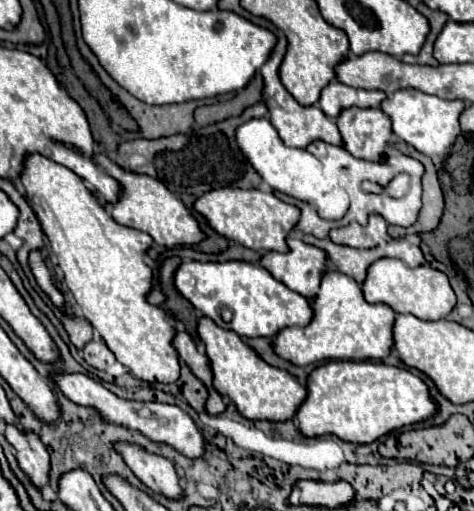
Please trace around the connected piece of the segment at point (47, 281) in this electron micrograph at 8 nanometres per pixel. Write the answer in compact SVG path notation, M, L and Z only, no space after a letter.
M31 251L31 253L29 253L29 261L31 261L31 269L33 269L33 275L35 275L39 287L51 297L51 301L53 301L55 305L61 307L61 305L63 305L63 295L55 289L55 285L53 285L53 281L51 281L51 267L45 263L43 253Z

